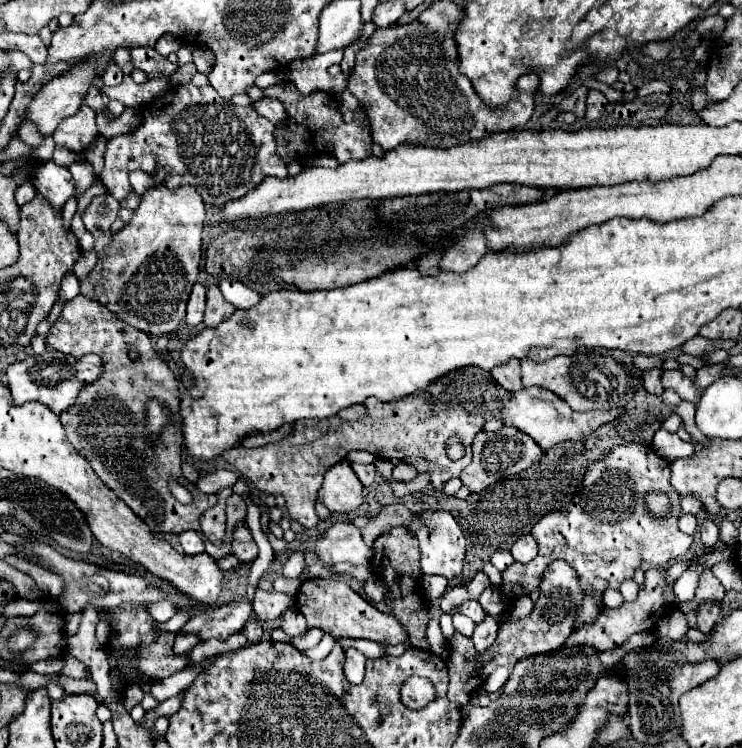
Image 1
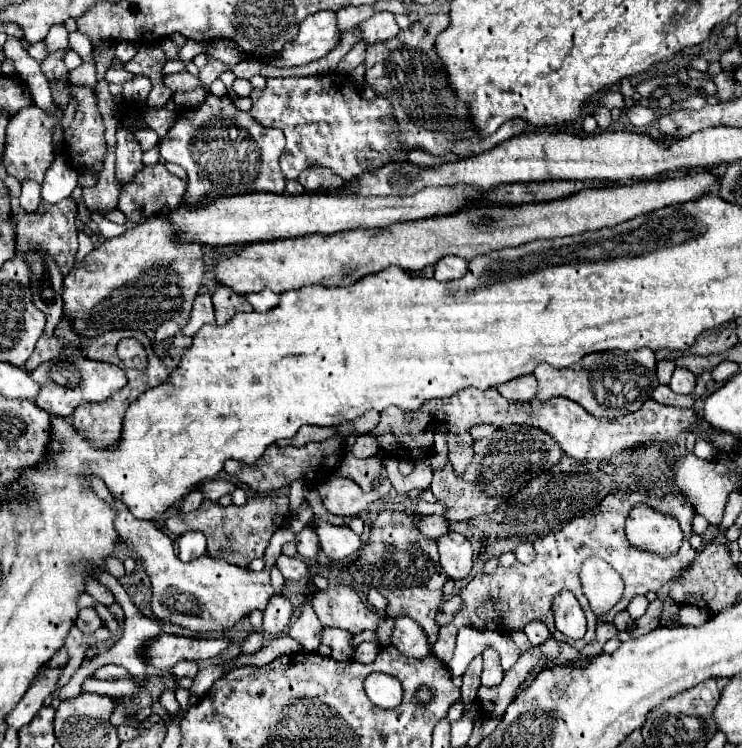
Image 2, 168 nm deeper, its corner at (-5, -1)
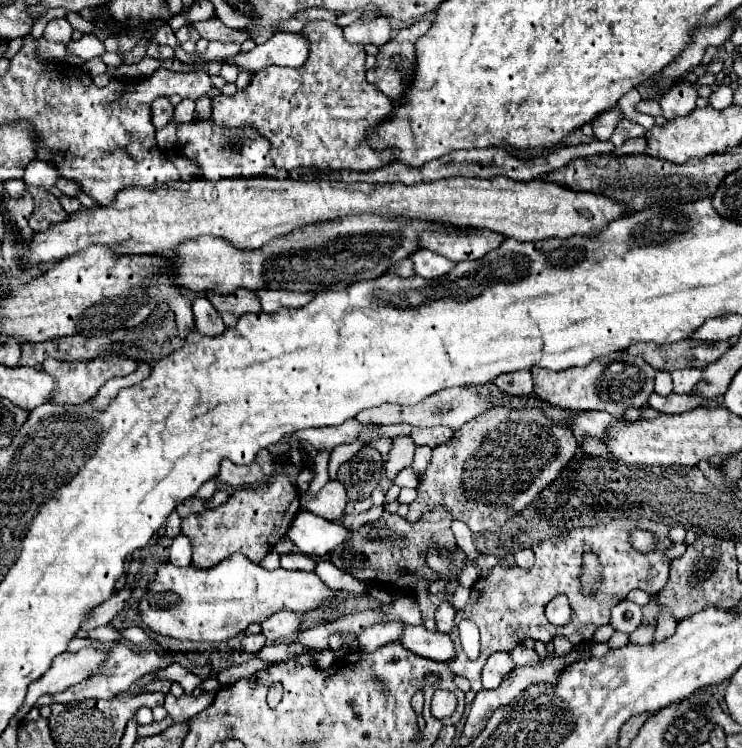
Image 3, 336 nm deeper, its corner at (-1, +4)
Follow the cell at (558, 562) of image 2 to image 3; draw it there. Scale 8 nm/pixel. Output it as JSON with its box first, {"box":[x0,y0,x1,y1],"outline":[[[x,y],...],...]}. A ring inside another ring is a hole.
{"box":[448,517,674,691],"outline":[[[608,517],[606,521],[598,525],[588,527],[574,527],[568,529],[564,535],[550,537],[538,545],[532,547],[536,553],[536,563],[530,569],[522,569],[518,565],[504,567],[496,565],[486,577],[480,577],[472,591],[466,607],[462,609],[462,617],[468,621],[474,621],[480,629],[480,657],[476,661],[470,661],[460,643],[454,641],[456,657],[454,661],[448,661],[448,667],[452,673],[462,675],[470,681],[472,691],[480,691],[480,671],[486,663],[488,655],[494,651],[510,651],[516,645],[520,645],[526,637],[536,641],[550,641],[556,633],[562,633],[570,639],[572,645],[578,645],[594,635],[594,631],[600,625],[606,625],[610,621],[610,609],[626,599],[626,595],[632,589],[642,589],[648,595],[656,595],[668,581],[668,569],[670,559],[666,557],[665,551],[674,543],[668,537],[670,527],[660,521],[652,519],[632,519],[632,517]],[[644,527],[652,529],[656,533],[658,555],[642,555],[630,545],[630,529]],[[584,551],[594,551],[600,557],[600,563],[604,567],[602,583],[598,587],[596,597],[586,597],[580,591],[580,557]],[[558,593],[564,593],[570,599],[572,605],[572,619],[568,625],[558,627],[546,621],[544,617],[544,605]]]}

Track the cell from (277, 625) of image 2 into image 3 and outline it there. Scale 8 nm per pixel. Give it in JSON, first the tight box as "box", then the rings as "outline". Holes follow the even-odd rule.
{"box":[262,609,300,641],"outline":[[[282,609],[262,623],[262,633],[270,641],[280,641],[280,639],[294,635],[298,631],[298,627],[300,627],[300,619],[294,613],[290,613],[288,609]]]}

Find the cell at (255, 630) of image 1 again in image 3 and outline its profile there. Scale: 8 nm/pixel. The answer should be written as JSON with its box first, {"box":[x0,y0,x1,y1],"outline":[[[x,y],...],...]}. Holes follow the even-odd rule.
{"box":[242,633,266,655],"outline":[[[256,633],[256,635],[244,635],[242,637],[242,651],[244,653],[250,653],[250,655],[256,655],[266,643],[266,637],[262,637],[262,633]]]}

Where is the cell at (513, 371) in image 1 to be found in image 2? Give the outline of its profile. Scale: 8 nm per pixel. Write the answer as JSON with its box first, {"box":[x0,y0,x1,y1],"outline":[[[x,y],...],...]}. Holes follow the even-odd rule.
{"box":[498,374,536,402],"outline":[[[530,374],[530,376],[510,380],[498,386],[498,392],[510,402],[528,402],[536,396],[536,378]]]}

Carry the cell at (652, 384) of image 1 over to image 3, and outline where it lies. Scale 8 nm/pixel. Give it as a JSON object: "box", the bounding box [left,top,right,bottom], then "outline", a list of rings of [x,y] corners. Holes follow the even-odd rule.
{"box":[648,393,702,413],"outline":[[[652,393],[648,405],[654,407],[660,413],[684,413],[690,411],[694,407],[698,407],[702,403],[702,395],[700,393],[688,393],[688,395],[678,395],[678,393],[670,393],[666,397]]]}

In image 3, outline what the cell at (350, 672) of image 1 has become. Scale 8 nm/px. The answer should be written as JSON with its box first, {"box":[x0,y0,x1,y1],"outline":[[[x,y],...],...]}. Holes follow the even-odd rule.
{"box":[358,623,402,653],"outline":[[[386,623],[386,625],[374,625],[374,627],[368,627],[364,629],[360,635],[358,635],[358,649],[362,653],[374,653],[374,649],[390,643],[390,641],[398,641],[400,635],[402,635],[402,623]]]}

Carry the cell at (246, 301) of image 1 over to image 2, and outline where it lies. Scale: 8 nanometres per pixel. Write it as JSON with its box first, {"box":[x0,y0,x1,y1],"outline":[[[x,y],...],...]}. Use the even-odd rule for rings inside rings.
{"box":[246,290,280,312],"outline":[[[262,290],[262,292],[256,292],[256,294],[248,294],[246,298],[250,300],[250,304],[254,306],[256,312],[268,312],[274,306],[278,306],[278,302],[280,302],[280,296],[274,294],[274,292],[270,292],[270,290]]]}

